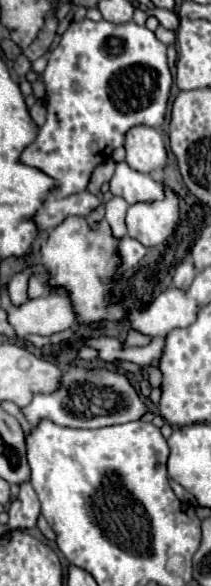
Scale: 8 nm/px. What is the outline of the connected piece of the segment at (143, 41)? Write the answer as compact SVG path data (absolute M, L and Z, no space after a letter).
M89 18L73 22L67 28L55 50L49 52L47 68L41 78L47 88L47 120L39 128L35 140L23 150L19 160L57 180L55 190L51 192L57 198L83 192L87 188L91 170L105 162L115 148L123 146L123 138L129 128L139 124L159 128L165 120L169 90L173 82L167 66L167 46L159 42L151 30L137 26L135 22L111 24L107 20L93 22Z

